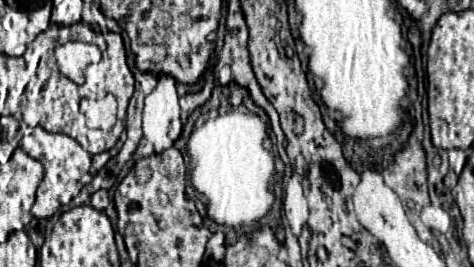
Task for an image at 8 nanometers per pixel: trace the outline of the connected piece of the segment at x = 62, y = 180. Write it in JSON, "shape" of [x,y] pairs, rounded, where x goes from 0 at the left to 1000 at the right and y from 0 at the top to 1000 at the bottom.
{"shape":[[[89,476],[59,483],[42,528],[42,551],[51,573],[59,573],[63,588],[72,588],[76,603],[93,618],[93,670],[80,693],[74,757],[68,768],[68,805],[76,820],[110,813],[127,790],[131,768],[143,768],[169,723],[173,708],[169,670],[173,655],[186,648],[194,618],[194,581],[181,573],[152,513],[135,498],[101,498]]]}

